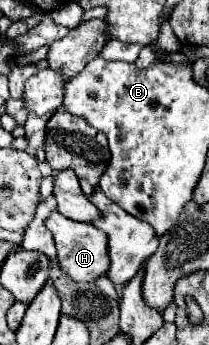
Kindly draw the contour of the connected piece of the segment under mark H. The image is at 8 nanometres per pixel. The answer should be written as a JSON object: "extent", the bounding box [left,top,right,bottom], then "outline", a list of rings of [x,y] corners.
{"extent":[46,211,108,281],"outline":[[[54,211],[46,219],[46,229],[52,233],[58,253],[58,265],[68,273],[74,281],[94,281],[96,277],[104,275],[108,269],[108,247],[106,247],[106,233],[96,229],[92,223],[78,223],[70,221],[58,211]]]}

